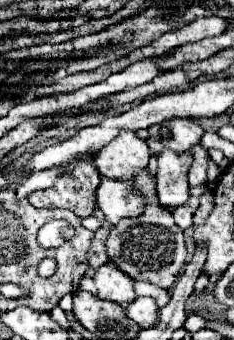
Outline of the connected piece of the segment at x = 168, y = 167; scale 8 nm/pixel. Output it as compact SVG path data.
M164 151L158 155L158 171L156 171L156 181L158 181L158 199L162 207L176 209L178 205L184 205L190 197L188 189L188 179L186 173L192 165L192 155L186 153L174 153L174 151Z

